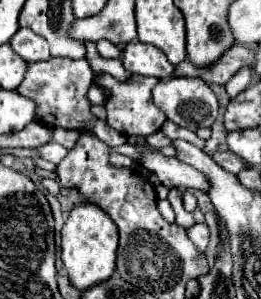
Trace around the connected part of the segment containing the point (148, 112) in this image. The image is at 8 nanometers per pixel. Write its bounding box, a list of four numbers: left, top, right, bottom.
[94,73,166,137]

